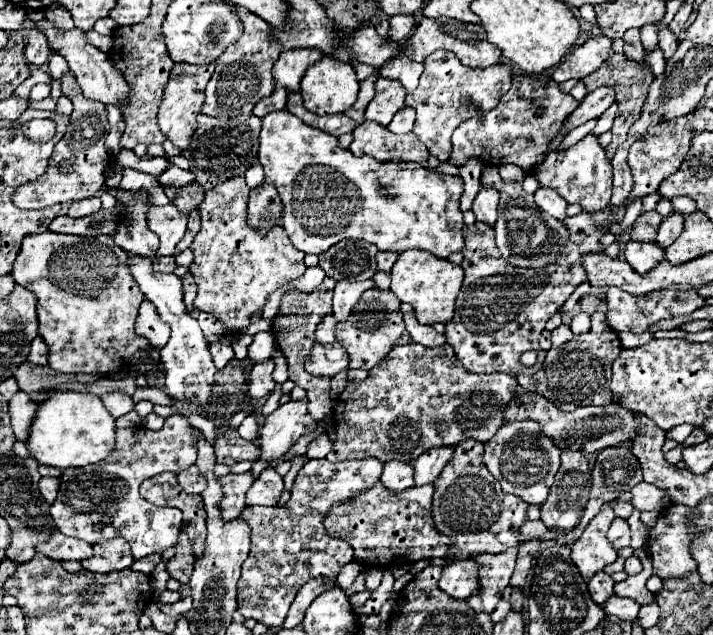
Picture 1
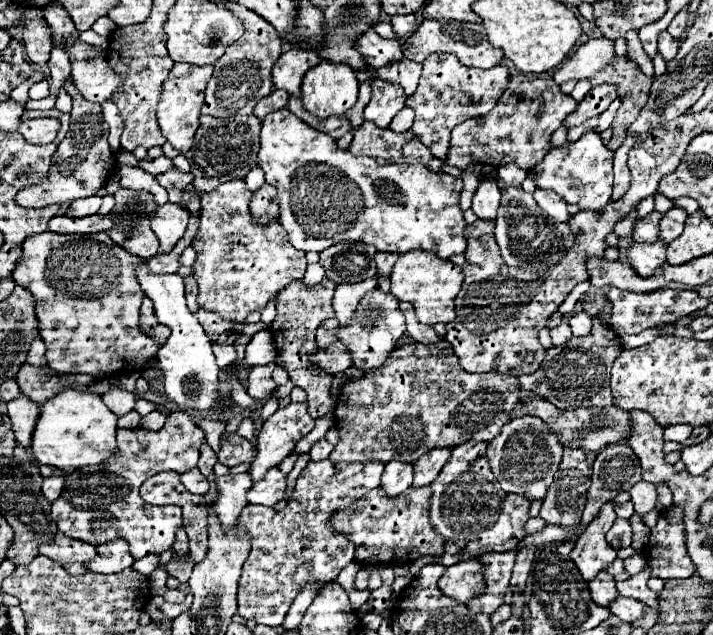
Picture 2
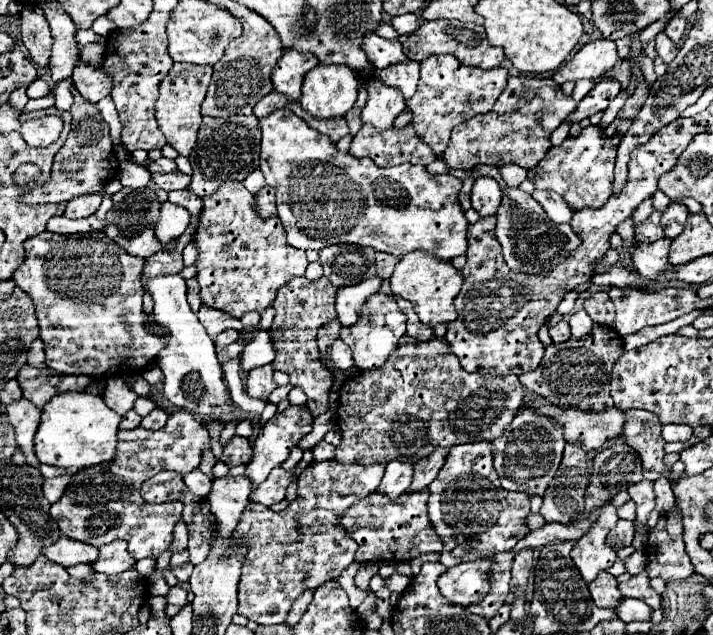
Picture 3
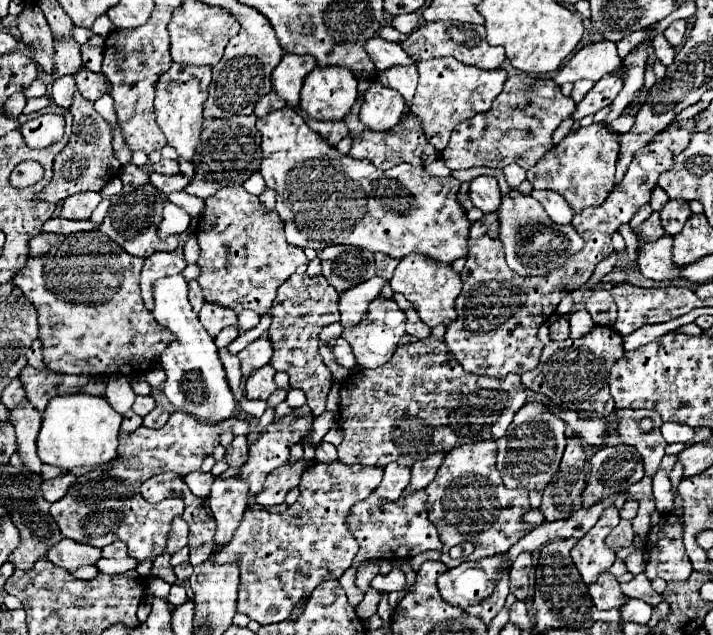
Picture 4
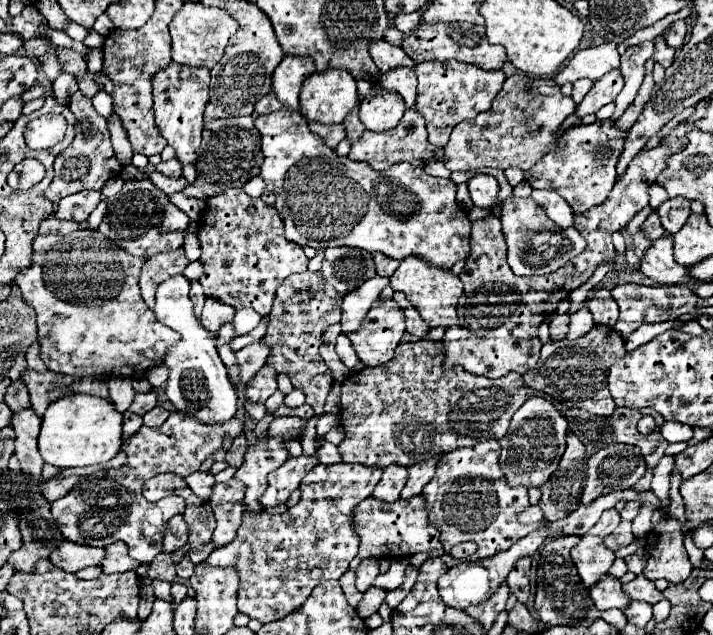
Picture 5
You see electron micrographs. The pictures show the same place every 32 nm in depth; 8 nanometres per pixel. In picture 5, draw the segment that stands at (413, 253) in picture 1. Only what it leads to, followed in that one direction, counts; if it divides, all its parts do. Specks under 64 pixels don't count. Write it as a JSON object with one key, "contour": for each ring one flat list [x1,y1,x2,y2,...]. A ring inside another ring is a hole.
{"contour":[[408,256,400,262,396,272,392,274,390,286,392,286,392,290,406,294,410,304,414,304,414,308,420,312,422,320,430,328,436,328,436,326,448,328,448,326,458,322,456,304,458,304,458,298,462,296,462,282,452,270,432,266,432,264,428,264,426,260,422,260,418,256,412,256,412,258]]}

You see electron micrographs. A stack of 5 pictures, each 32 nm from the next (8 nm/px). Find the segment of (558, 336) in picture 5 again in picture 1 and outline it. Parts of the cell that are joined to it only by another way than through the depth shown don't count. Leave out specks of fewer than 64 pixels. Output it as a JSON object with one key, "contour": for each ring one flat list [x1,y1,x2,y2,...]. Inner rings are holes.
{"contour":[[562,324,562,326,558,326,558,328,552,332,552,346,554,346,554,348,560,348,560,346,562,346,564,342,568,342,572,336,574,336,574,334,572,334,570,326]]}

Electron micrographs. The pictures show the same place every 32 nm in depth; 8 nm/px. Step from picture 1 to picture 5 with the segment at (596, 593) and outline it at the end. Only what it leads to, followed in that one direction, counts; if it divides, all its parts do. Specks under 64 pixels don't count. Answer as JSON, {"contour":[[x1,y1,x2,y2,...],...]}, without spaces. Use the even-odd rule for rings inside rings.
{"contour":[[604,574,598,584,594,584,590,588,592,592,592,600,596,604,598,610,608,610,608,608,620,608,624,610,628,604,630,604,630,598,628,594,620,588,620,580,610,576,610,574]]}

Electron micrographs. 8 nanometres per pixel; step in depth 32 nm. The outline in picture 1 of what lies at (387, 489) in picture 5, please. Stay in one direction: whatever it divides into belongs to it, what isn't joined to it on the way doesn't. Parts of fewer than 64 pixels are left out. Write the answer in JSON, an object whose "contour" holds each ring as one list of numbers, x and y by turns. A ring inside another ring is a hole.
{"contour":[[390,460,384,464,384,472,380,480,390,492,402,492,414,486,414,466,410,462]]}

